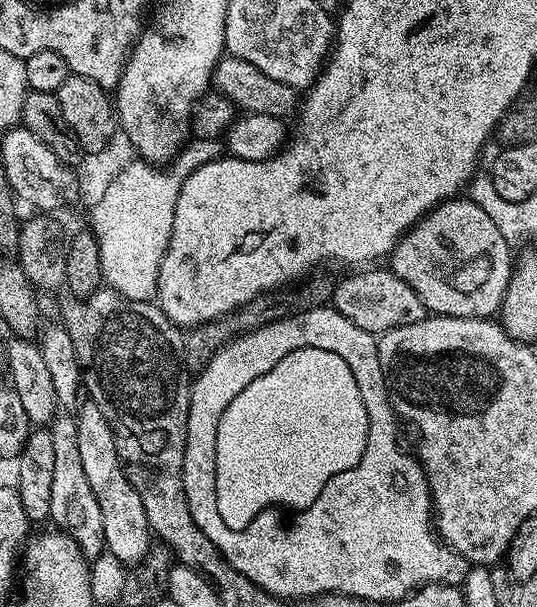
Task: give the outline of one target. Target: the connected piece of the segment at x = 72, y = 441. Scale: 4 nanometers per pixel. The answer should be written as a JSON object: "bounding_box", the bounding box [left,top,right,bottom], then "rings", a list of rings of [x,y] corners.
{"bounding_box":[49,413,105,559],"rings":[[[59,413],[50,422],[49,430],[54,440],[54,482],[51,483],[50,522],[60,532],[65,532],[80,547],[87,559],[104,554],[105,539],[103,537],[103,515],[100,514],[99,503],[91,490],[91,483],[84,474],[83,463],[80,462],[78,427],[76,418],[69,413]]]}

